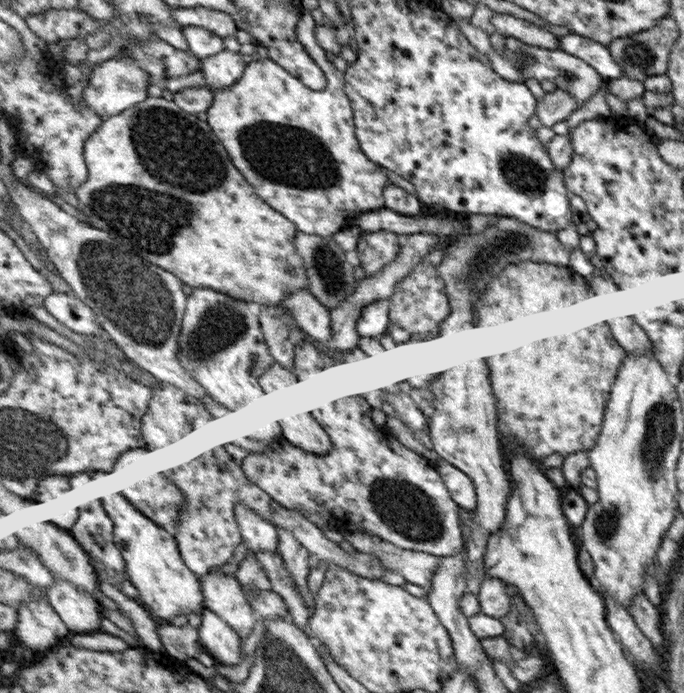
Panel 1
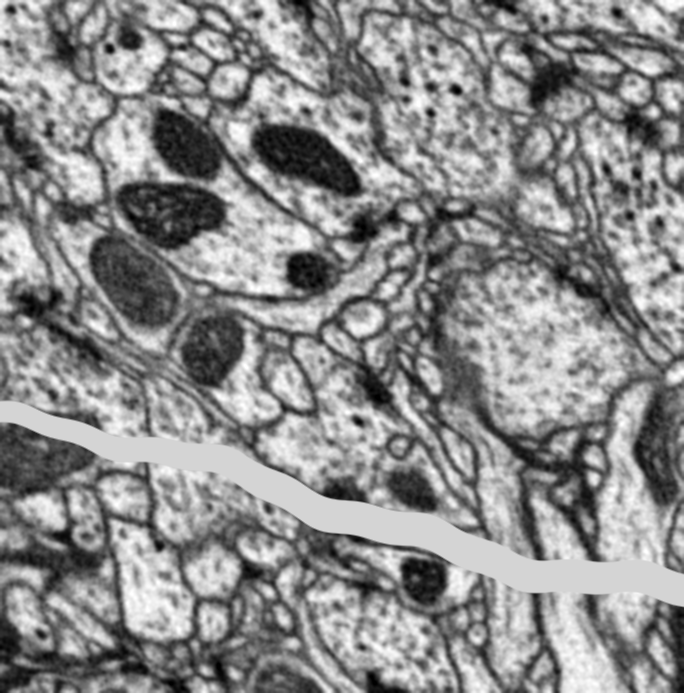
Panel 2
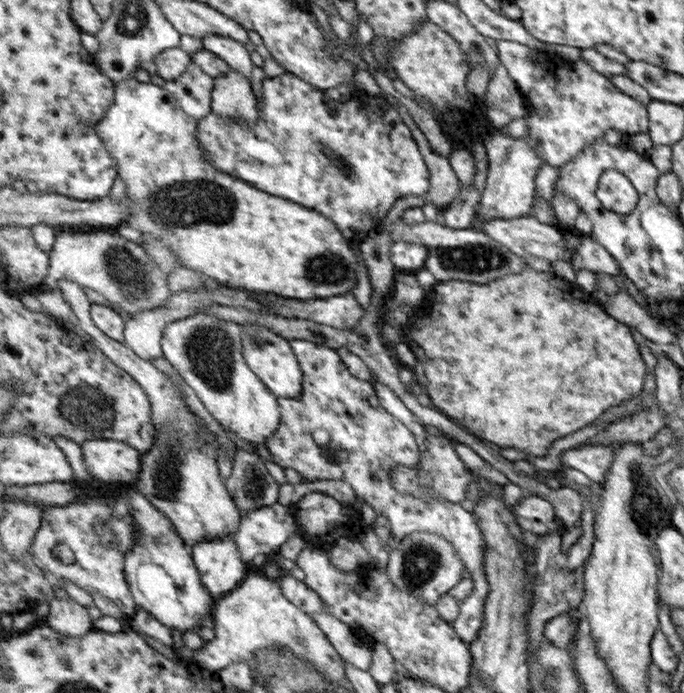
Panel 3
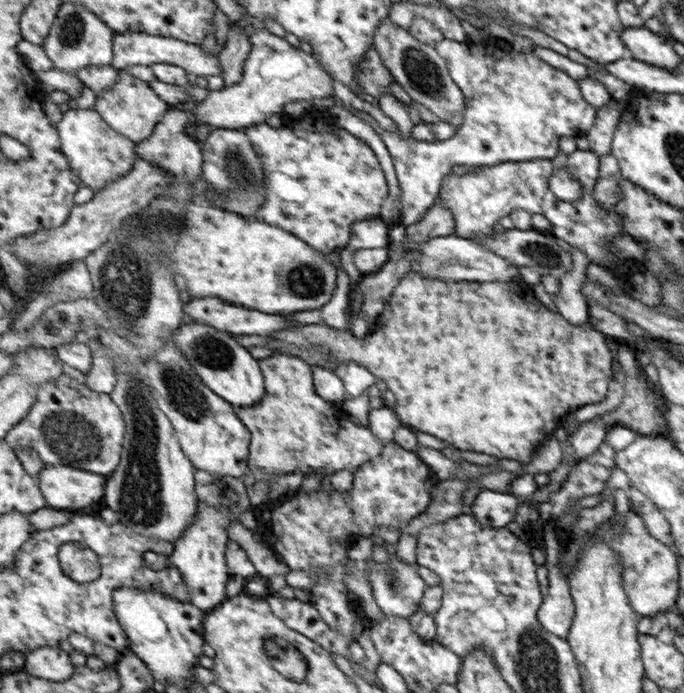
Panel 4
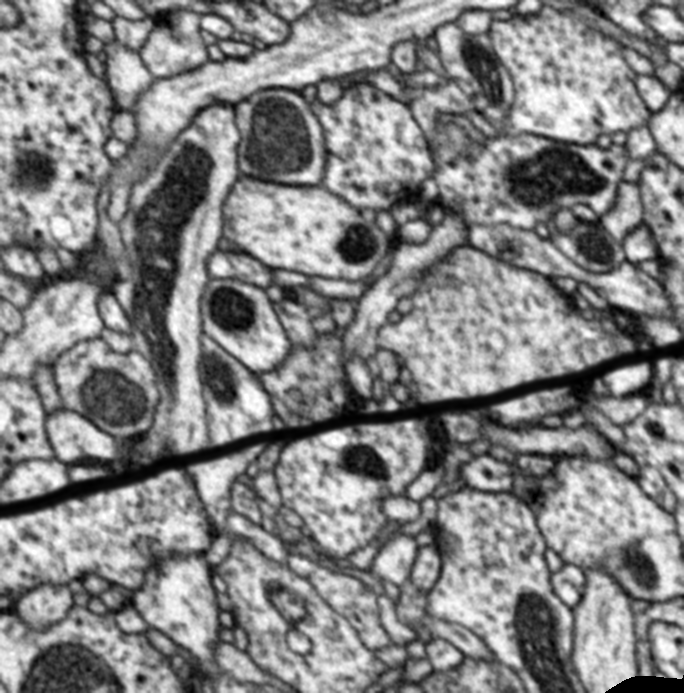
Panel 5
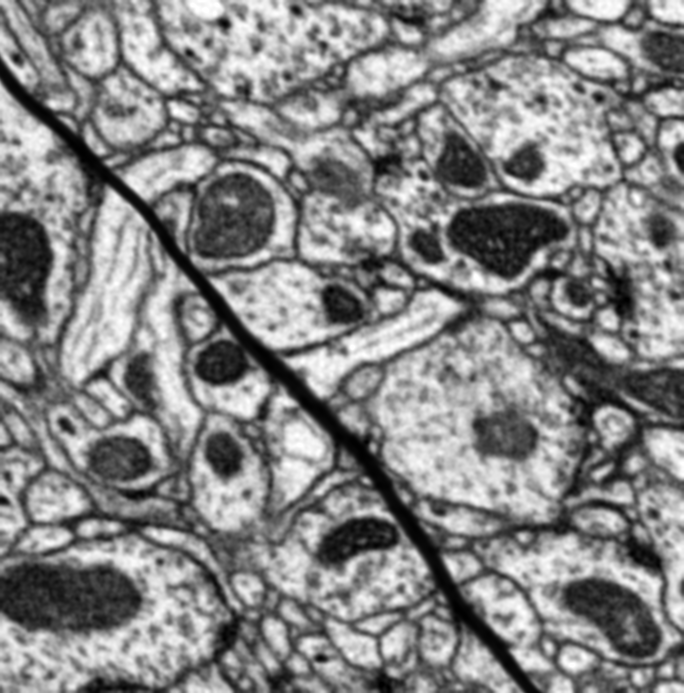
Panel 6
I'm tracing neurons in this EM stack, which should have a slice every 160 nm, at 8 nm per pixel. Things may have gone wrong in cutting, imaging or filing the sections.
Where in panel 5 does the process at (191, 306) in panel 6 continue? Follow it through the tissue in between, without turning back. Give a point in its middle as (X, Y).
(224, 265)

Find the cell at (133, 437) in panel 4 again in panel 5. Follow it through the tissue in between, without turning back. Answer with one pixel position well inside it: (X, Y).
(176, 218)

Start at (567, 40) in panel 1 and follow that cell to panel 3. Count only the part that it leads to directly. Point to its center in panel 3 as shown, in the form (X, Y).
(662, 86)

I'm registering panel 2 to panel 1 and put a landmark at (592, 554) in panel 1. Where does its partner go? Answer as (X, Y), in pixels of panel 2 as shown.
(593, 527)

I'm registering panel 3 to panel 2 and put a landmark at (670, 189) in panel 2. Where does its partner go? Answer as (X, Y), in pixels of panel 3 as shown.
(669, 194)

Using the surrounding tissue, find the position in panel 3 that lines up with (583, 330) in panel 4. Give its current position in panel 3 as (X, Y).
(623, 340)

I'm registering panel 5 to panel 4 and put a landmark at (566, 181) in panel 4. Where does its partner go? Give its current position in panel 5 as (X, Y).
(604, 167)

